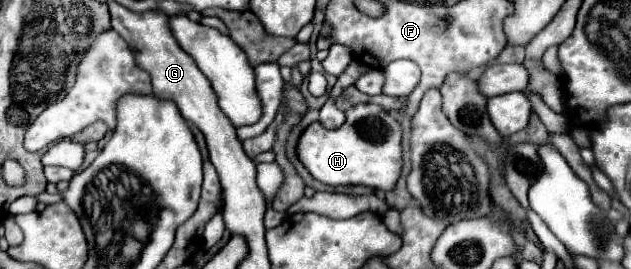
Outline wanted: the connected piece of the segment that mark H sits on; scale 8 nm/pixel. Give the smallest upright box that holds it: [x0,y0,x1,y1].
[297,104,401,190]

